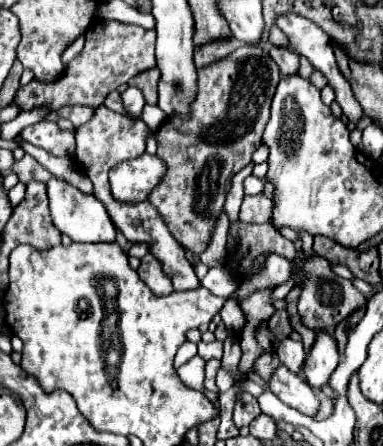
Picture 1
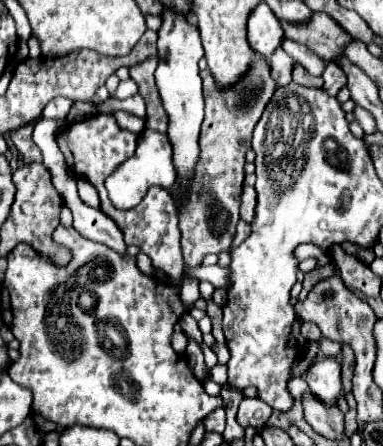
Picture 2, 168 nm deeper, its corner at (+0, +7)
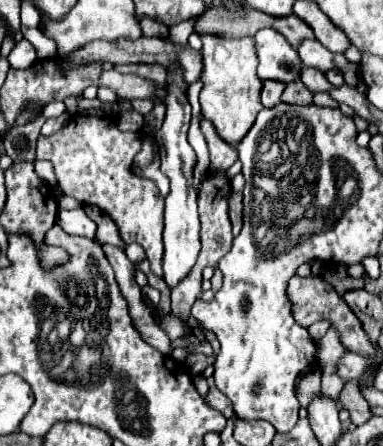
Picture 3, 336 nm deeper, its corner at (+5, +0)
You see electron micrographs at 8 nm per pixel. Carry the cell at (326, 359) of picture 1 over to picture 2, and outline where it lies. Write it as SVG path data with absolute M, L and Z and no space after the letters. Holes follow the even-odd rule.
M319 355L305 373L305 381L325 405L335 405L341 395L341 363L337 357Z

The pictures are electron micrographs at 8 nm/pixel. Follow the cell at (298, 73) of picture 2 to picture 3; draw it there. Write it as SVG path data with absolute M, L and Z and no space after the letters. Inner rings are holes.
M290 82L282 94L282 102L286 104L312 104L312 92L302 82Z

